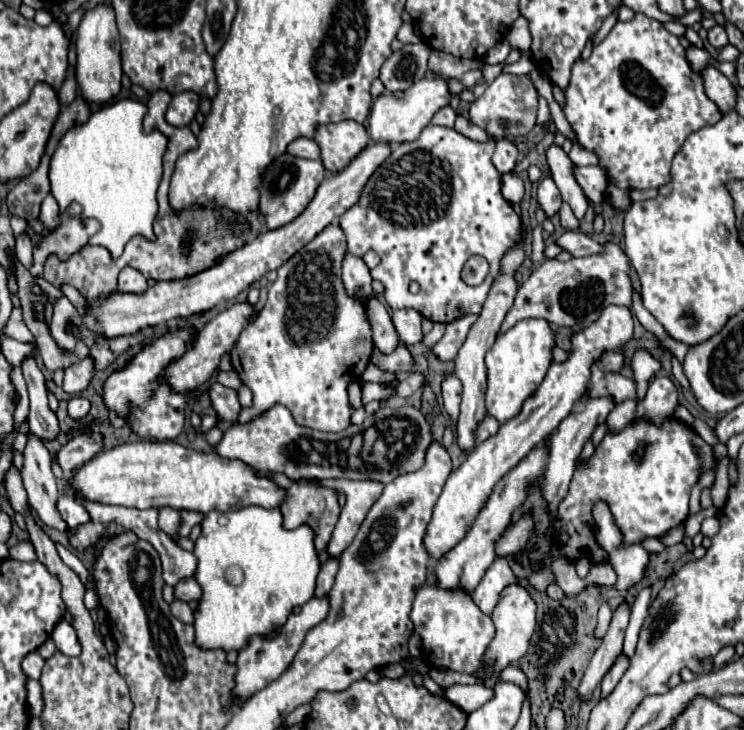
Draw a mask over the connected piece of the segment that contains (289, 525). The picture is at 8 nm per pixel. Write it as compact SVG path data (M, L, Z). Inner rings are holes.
M309 482L293 484L281 504L283 528L293 530L307 524L315 532L315 550L321 554L339 520L339 502L335 490L319 488Z

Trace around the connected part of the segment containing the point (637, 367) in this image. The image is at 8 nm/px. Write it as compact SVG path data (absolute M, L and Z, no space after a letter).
M641 350L641 352L635 352L631 360L631 368L637 380L637 400L643 400L647 394L647 382L659 370L659 362L649 352Z

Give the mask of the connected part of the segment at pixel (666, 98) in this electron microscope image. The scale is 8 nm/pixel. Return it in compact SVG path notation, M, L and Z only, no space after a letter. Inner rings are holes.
M635 14L635 18L631 22L617 22L611 32L599 42L593 46L591 50L591 56L589 58L577 58L573 68L571 68L571 84L565 92L565 108L563 108L571 128L575 130L577 134L577 142L595 152L599 156L599 164L607 168L609 172L609 180L615 182L617 186L623 186L623 188L661 188L665 186L667 182L671 182L671 162L675 158L675 154L681 150L683 142L697 130L705 128L705 126L713 126L717 124L721 118L723 118L723 112L717 108L717 104L713 100L707 98L705 90L703 90L703 78L701 74L693 72L691 66L687 64L685 60L685 48L679 44L679 38L673 36L671 32L665 30L665 26L653 18L647 18L645 14Z

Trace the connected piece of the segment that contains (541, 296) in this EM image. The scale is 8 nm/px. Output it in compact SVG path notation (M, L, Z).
M605 244L607 250L603 254L571 258L569 262L559 262L557 258L545 260L537 266L531 276L519 286L515 304L507 312L505 322L501 324L499 336L513 328L523 318L543 318L549 324L573 328L573 326L589 326L599 314L611 304L631 306L631 278L629 278L629 262L625 252L617 244Z

